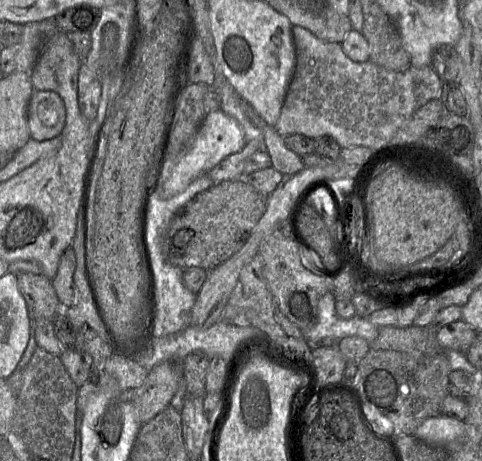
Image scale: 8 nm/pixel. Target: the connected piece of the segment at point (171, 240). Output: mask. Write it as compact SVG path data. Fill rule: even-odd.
M244 179L217 183L201 192L172 218L164 231L164 255L166 260L184 270L192 267L199 267L208 271L213 270L244 245L266 210L267 197L245 182Z

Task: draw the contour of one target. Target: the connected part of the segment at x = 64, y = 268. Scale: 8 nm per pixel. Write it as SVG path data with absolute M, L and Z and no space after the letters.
M69 247L61 256L57 273L51 280L62 308L72 306L76 298L76 285L74 283L76 265L75 251Z

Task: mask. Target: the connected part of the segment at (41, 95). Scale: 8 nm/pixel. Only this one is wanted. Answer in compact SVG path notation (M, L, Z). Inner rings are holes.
M34 91L28 106L30 137L37 141L61 135L66 123L66 108L61 97L53 91Z

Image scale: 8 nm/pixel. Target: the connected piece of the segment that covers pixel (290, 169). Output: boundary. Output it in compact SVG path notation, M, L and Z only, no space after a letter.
M241 103L249 119L262 131L267 152L272 160L272 167L282 174L294 174L305 168L302 157L290 150L284 138L275 127L267 124L254 108Z

